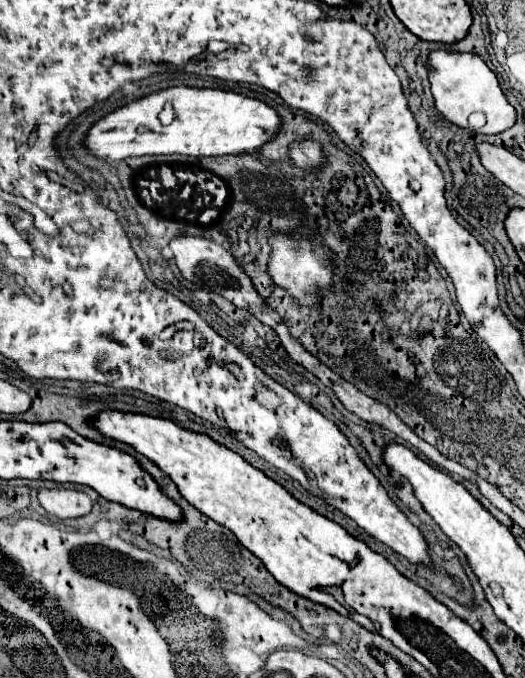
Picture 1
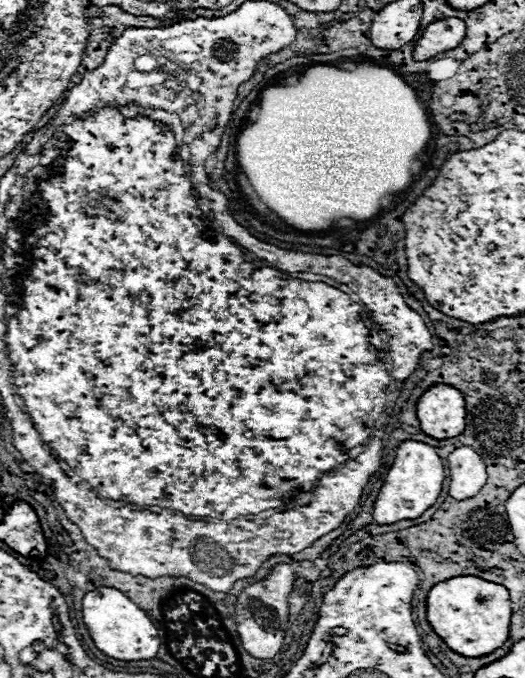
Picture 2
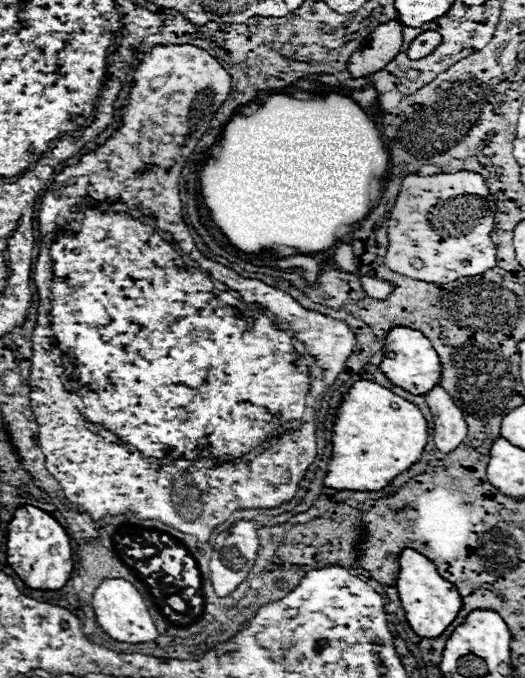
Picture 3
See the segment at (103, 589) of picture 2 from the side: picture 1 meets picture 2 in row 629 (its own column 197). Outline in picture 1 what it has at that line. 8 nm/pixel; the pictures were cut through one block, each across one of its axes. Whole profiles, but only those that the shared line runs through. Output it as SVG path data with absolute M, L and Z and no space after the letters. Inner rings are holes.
M174 86L160 92L152 92L138 100L132 100L114 112L106 114L92 128L86 132L82 144L84 148L100 160L120 162L130 156L144 156L144 154L186 154L186 156L224 156L224 154L242 154L242 152L256 152L270 136L274 136L280 128L280 116L274 108L264 104L262 100L248 98L244 94L226 92L220 88L190 88L190 86ZM170 104L174 108L176 118L170 126L162 126L158 114L164 106Z

